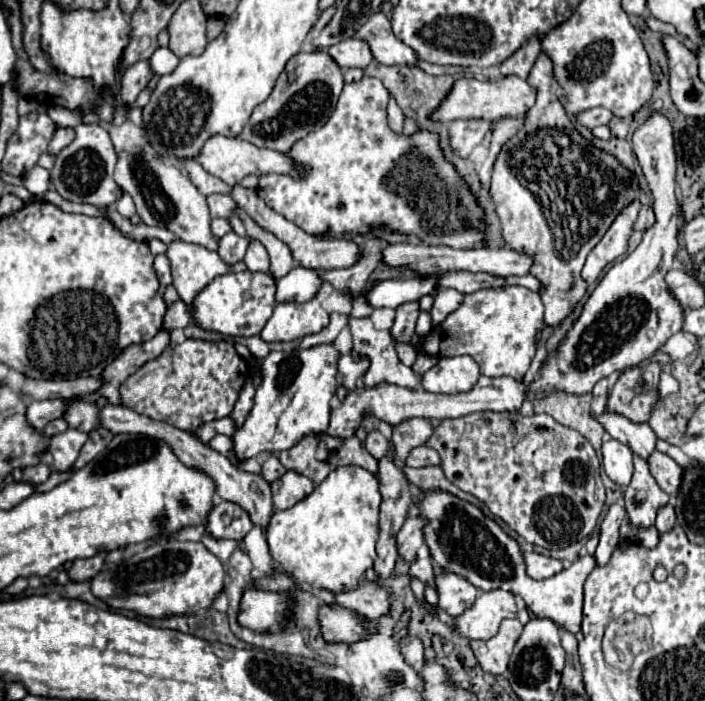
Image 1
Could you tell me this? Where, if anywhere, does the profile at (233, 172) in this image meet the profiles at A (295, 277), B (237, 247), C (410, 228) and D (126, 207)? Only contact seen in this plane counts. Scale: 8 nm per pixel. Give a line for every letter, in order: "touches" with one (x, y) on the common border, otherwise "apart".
A: apart
B: apart
C: touches (284, 173)
D: apart

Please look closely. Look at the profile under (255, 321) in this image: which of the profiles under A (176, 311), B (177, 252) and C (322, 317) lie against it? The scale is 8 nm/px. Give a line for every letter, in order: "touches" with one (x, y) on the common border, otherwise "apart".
A: touches (189, 313)
B: touches (207, 284)
C: touches (269, 319)

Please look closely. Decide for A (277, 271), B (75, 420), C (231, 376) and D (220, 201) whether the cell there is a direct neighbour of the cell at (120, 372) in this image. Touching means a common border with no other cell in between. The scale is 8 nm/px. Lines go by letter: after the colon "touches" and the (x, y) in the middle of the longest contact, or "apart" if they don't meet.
A: apart
B: touches (87, 400)
C: touches (137, 370)
D: apart

